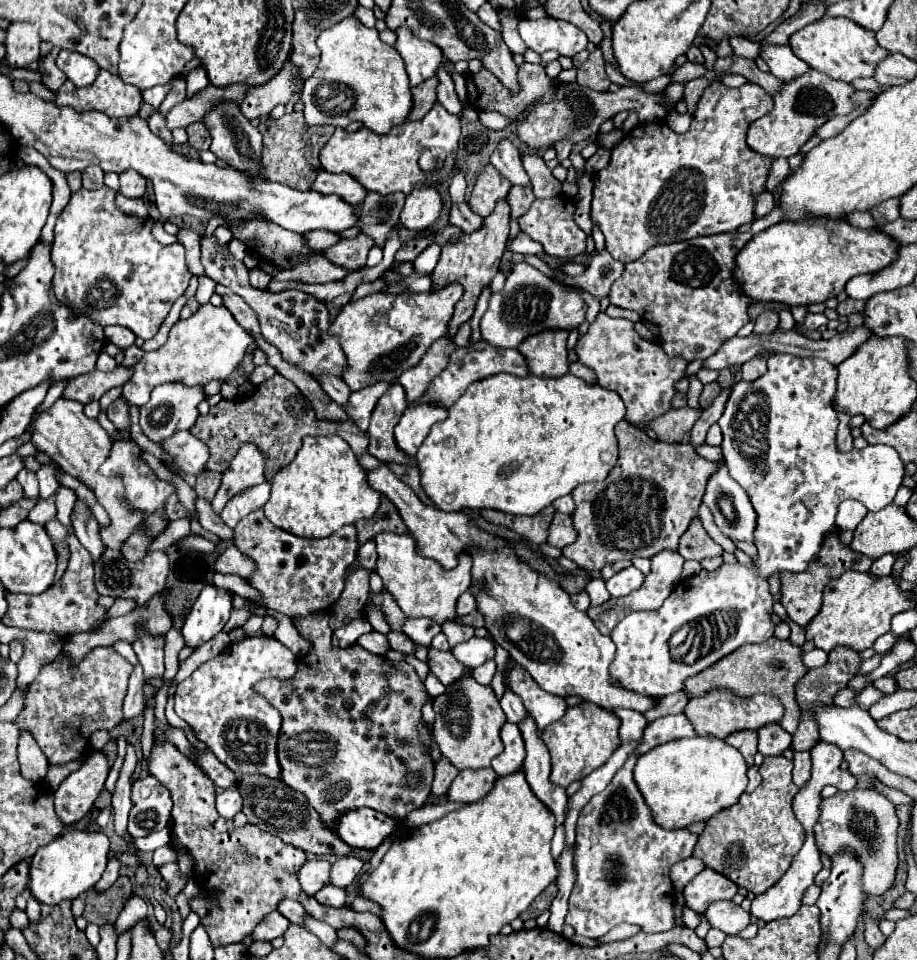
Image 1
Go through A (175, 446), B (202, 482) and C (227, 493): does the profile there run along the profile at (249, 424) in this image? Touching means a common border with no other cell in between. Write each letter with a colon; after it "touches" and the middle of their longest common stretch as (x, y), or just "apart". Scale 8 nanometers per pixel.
A: touches (204, 443)
B: touches (213, 471)
C: touches (257, 448)

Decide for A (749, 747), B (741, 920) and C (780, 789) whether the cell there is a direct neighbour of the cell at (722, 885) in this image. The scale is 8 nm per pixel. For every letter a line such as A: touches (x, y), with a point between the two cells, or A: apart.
A: apart
B: touches (715, 901)
C: touches (723, 876)

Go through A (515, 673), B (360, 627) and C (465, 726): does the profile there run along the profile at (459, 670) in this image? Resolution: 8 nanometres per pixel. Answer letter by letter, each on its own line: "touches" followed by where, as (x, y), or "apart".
A: apart
B: apart
C: touches (460, 680)

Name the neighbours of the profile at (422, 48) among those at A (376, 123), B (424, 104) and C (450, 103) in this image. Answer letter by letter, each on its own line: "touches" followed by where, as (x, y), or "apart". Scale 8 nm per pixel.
A: touches (404, 65)
B: touches (423, 80)
C: touches (438, 68)

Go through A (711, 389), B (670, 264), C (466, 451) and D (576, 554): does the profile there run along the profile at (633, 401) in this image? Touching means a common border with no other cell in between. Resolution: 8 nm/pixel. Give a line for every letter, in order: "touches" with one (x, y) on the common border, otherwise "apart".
A: apart
B: touches (670, 356)
C: touches (617, 394)
D: touches (630, 422)

